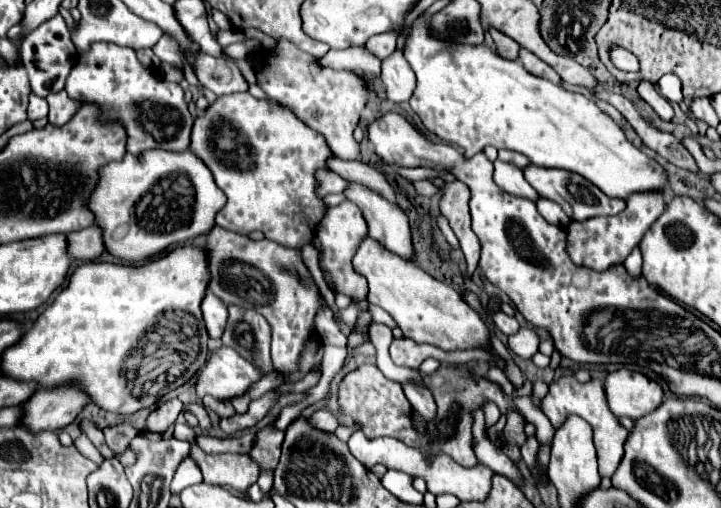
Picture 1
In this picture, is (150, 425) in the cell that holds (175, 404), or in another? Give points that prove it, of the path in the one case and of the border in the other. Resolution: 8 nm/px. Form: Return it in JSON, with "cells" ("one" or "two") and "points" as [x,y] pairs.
{"cells":"one","points":[[164,416]]}

